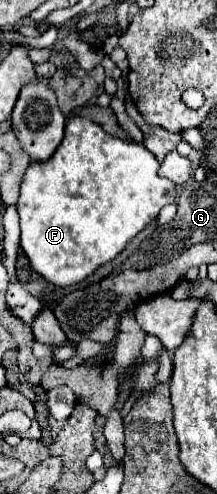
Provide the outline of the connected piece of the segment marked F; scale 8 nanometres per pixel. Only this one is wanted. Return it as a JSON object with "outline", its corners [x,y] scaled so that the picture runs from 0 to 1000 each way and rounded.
{"outline":[[[392,237],[309,241],[300,281],[217,330],[143,330],[78,403],[97,439],[97,504],[134,520],[143,540],[253,581],[327,581],[373,573],[465,536],[521,528],[576,496],[641,476],[760,415],[806,411],[806,374],[724,354],[733,330],[696,306],[613,285],[558,285],[493,273],[447,249]]]}

